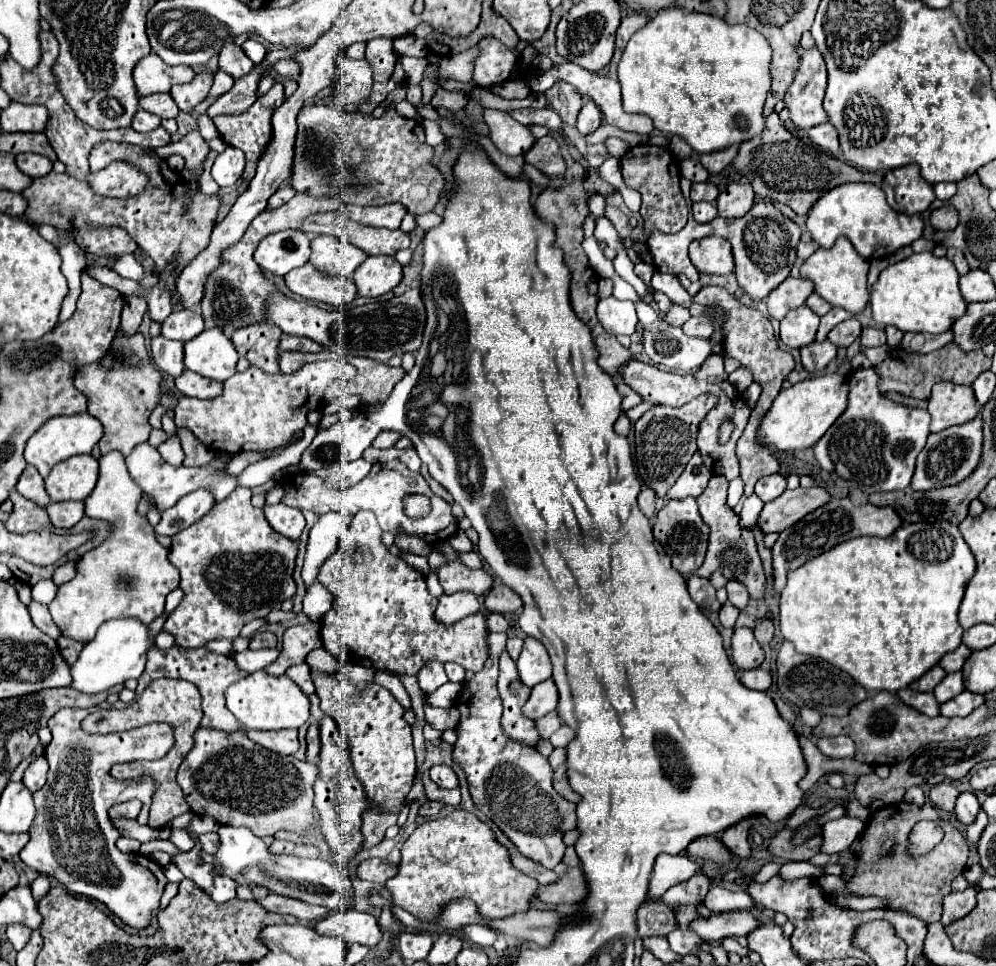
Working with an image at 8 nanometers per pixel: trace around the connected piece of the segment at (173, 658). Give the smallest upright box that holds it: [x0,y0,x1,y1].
[139,645,243,733]

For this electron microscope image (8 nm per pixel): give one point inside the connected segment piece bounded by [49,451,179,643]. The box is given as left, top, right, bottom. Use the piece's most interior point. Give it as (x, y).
(129, 575)

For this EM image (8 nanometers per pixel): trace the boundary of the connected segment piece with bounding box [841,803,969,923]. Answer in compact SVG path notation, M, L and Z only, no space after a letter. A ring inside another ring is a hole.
M895 803L875 811L869 819L865 833L861 833L853 845L841 853L843 855L843 871L847 889L857 895L877 895L889 899L889 907L901 907L915 917L923 919L925 923L937 921L941 915L943 897L951 893L951 881L963 873L965 861L969 855L969 843L963 839L961 831L943 821L943 813L931 805L909 805L909 803ZM923 819L937 819L939 827L945 831L943 841L925 857L909 857L906 852L909 831L915 823ZM888 839L894 840L891 855L881 853L883 843Z

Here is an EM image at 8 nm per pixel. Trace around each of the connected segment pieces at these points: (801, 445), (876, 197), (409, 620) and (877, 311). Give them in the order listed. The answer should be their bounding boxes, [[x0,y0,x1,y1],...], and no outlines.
[[757,373,847,453],[805,183,923,259],[317,511,487,677],[871,253,967,333]]

